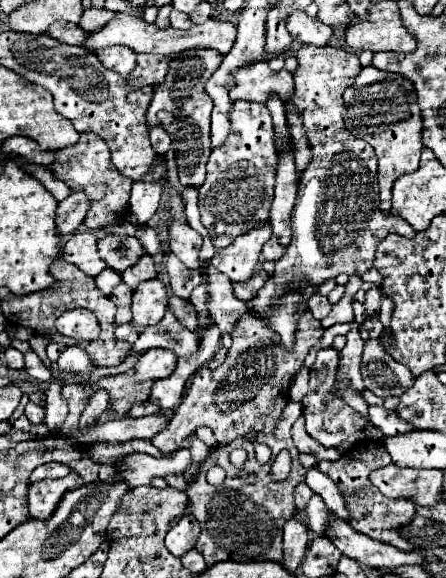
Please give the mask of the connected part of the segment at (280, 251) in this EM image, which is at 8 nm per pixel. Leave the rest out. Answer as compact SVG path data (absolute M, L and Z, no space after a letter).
M272 235L272 237L264 243L262 255L264 255L266 261L278 261L278 259L284 255L284 245L280 243L280 239L278 239L276 235Z

